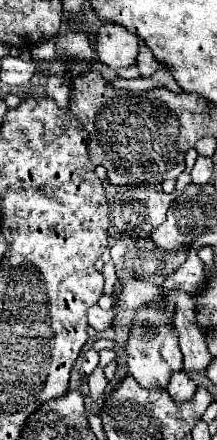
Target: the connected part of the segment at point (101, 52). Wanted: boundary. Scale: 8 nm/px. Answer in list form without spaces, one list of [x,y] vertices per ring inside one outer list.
[[[103,23],[95,37],[95,53],[101,63],[107,63],[111,69],[135,65],[139,39],[131,31],[117,23]]]

